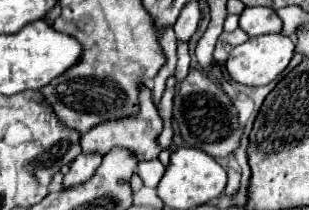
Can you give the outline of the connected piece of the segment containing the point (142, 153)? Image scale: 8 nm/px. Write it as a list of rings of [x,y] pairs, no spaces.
[[[142,84],[140,86],[140,110],[132,116],[96,124],[94,128],[90,128],[86,134],[80,136],[80,146],[84,152],[102,152],[102,154],[106,154],[112,146],[124,146],[124,148],[132,150],[138,156],[138,160],[152,160],[152,158],[158,158],[158,154],[162,152],[162,148],[158,144],[160,132],[162,132],[162,118],[152,102],[150,88],[146,84]]]

